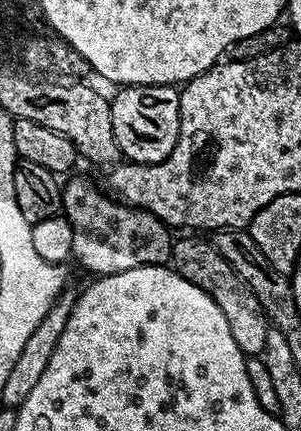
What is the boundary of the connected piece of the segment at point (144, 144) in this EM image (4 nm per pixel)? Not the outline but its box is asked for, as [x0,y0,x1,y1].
[110,86,180,164]

